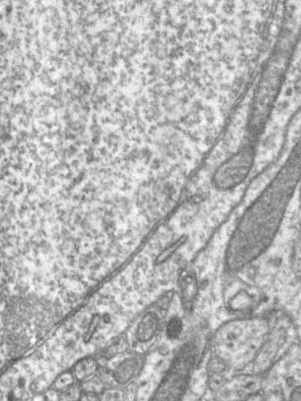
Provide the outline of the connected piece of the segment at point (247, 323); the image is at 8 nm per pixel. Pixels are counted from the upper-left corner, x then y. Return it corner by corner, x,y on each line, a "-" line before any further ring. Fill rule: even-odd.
267,316
231,320
215,332
213,355
226,364
230,373
244,372
253,362
270,330

